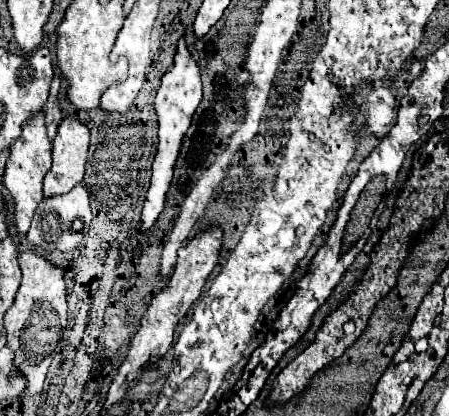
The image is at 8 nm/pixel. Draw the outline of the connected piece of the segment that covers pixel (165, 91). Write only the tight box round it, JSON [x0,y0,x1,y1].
[141,39,201,233]

